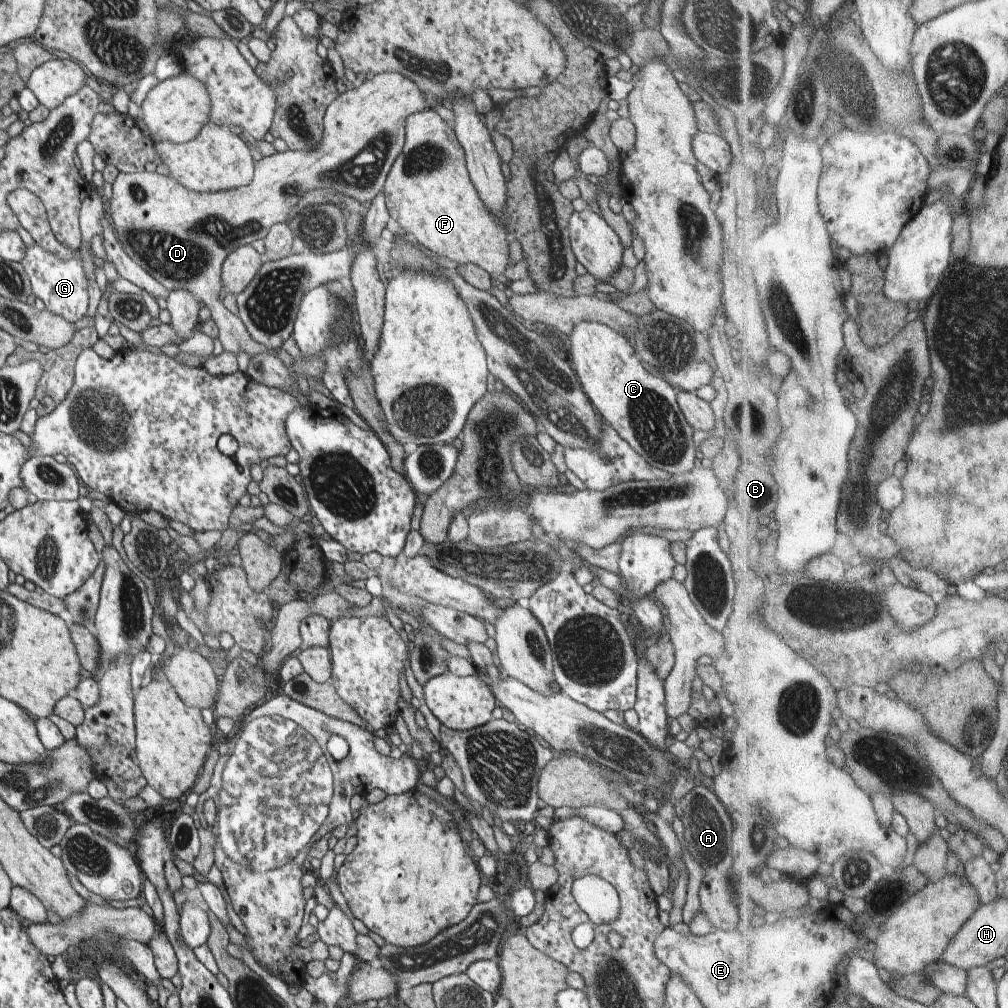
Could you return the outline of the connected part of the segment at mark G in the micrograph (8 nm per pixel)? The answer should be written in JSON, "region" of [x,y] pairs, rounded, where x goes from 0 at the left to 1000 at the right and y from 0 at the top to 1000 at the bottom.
{"region":[[[38,242],[27,244],[25,256],[20,260],[30,277],[34,294],[44,300],[46,308],[59,312],[70,320],[79,317],[87,308],[87,278],[81,261],[81,258],[73,256],[58,257],[57,253],[44,248]]]}

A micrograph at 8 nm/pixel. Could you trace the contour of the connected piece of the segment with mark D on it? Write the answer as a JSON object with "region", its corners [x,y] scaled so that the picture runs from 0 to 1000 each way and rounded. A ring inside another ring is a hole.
{"region":[[[375,72],[365,76],[355,87],[337,92],[323,106],[317,144],[305,150],[287,148],[253,160],[253,170],[247,184],[225,189],[197,191],[181,185],[169,174],[150,172],[144,168],[132,172],[118,171],[105,190],[106,214],[123,250],[139,266],[143,266],[168,289],[188,289],[209,308],[209,315],[215,321],[222,348],[233,352],[245,349],[250,354],[270,349],[254,339],[238,314],[220,302],[222,286],[219,268],[224,255],[241,242],[249,243],[252,238],[262,238],[271,222],[286,220],[286,212],[292,209],[297,196],[306,188],[323,187],[343,192],[357,202],[369,200],[380,188],[384,173],[400,148],[403,118],[425,106],[421,92],[409,78],[397,72]]]}

